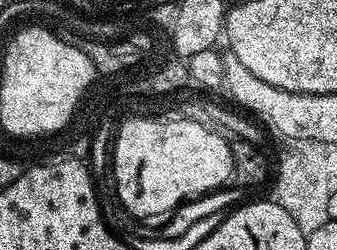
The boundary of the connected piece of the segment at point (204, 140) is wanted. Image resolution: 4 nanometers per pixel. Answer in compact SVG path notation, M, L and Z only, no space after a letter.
M129 118L119 126L110 153L110 169L116 172L115 196L121 206L125 205L136 217L160 217L172 213L185 201L203 197L232 180L232 145L224 142L215 128L200 128L189 124L152 124L149 120Z

